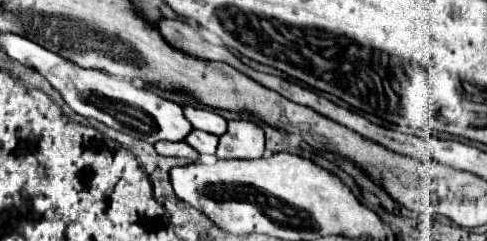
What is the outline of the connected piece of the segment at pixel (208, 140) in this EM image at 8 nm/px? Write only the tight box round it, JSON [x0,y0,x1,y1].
[185,129,219,155]

